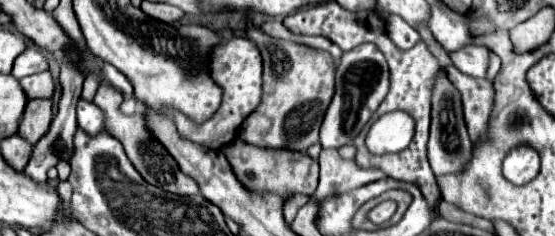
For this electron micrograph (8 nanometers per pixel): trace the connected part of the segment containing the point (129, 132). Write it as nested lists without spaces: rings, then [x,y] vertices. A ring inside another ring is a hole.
[[[101,85],[101,87],[97,89],[95,99],[93,99],[93,103],[97,103],[97,107],[101,107],[101,109],[105,111],[107,131],[109,131],[115,139],[121,141],[121,145],[123,145],[129,161],[131,161],[133,167],[141,173],[141,177],[143,177],[147,183],[151,183],[151,185],[155,185],[155,187],[161,187],[163,191],[169,191],[169,193],[177,193],[177,195],[195,195],[195,193],[199,193],[197,183],[195,183],[189,175],[185,175],[185,173],[179,169],[179,165],[175,163],[175,159],[167,153],[167,149],[151,137],[151,131],[149,131],[147,125],[145,125],[145,117],[143,117],[141,113],[135,113],[135,115],[131,115],[131,117],[119,113],[119,103],[121,103],[121,101],[123,101],[123,95],[121,95],[117,89],[109,87],[109,85]]]

